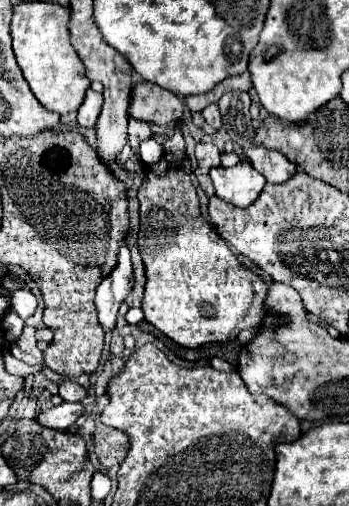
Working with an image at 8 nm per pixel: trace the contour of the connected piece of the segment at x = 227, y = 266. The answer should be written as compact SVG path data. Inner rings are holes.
M185 151L165 153L157 165L147 165L147 179L137 197L141 203L137 243L147 277L141 301L145 319L189 349L233 341L239 331L261 325L267 315L267 285L239 263L227 243L203 219Z

